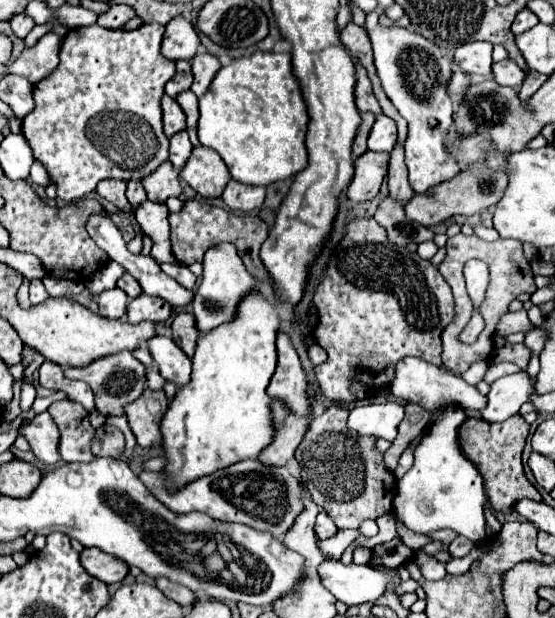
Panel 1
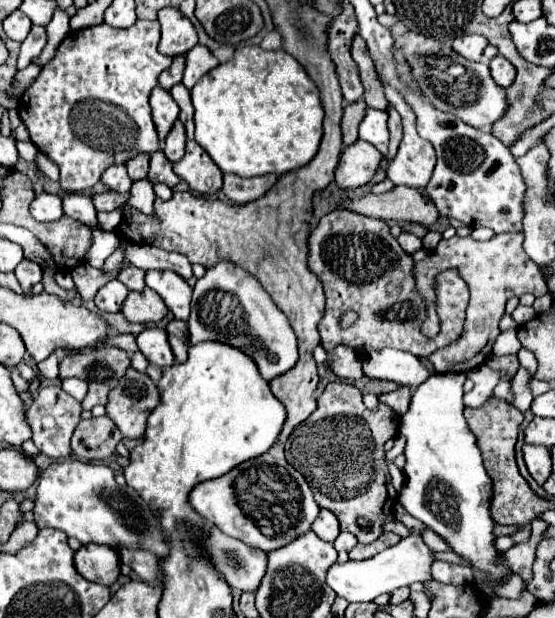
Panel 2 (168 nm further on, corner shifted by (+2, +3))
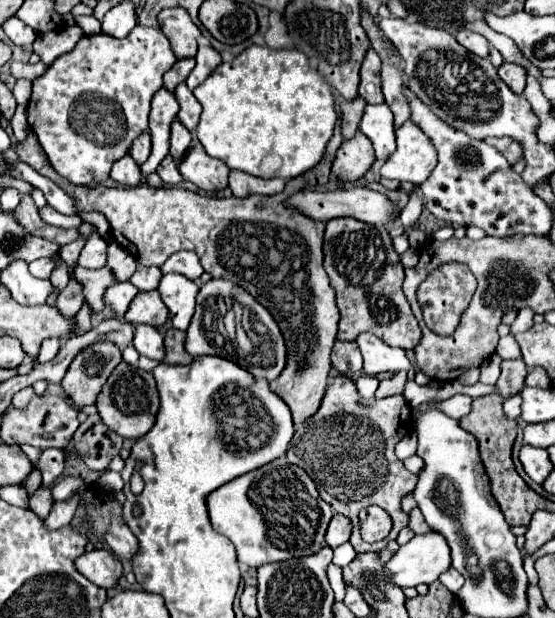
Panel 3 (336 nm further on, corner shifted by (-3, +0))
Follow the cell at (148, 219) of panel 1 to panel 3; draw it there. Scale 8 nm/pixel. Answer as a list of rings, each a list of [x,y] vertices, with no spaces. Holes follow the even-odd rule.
[[[164,87],[154,95],[152,99],[152,111],[148,117],[148,129],[152,135],[152,153],[142,163],[142,181],[146,181],[146,175],[154,173],[160,161],[168,155],[168,139],[170,139],[170,123],[176,119],[178,113],[178,101],[174,93],[166,91]]]

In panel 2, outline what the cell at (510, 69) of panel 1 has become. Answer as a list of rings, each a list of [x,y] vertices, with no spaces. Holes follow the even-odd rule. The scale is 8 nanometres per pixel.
[[[497,54],[491,62],[489,62],[489,70],[491,70],[491,78],[501,86],[507,88],[513,84],[515,80],[515,66],[501,54]]]

